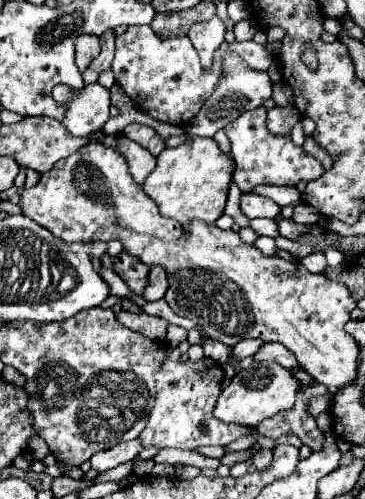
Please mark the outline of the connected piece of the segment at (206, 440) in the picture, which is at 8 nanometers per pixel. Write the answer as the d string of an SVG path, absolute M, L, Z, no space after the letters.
M176 347L166 349L162 367L154 375L156 381L156 399L150 411L146 429L140 433L144 447L178 447L194 451L204 445L230 445L242 435L248 435L250 427L230 425L214 417L216 393L222 391L224 369L214 359L204 357L200 361L180 361L180 351Z

